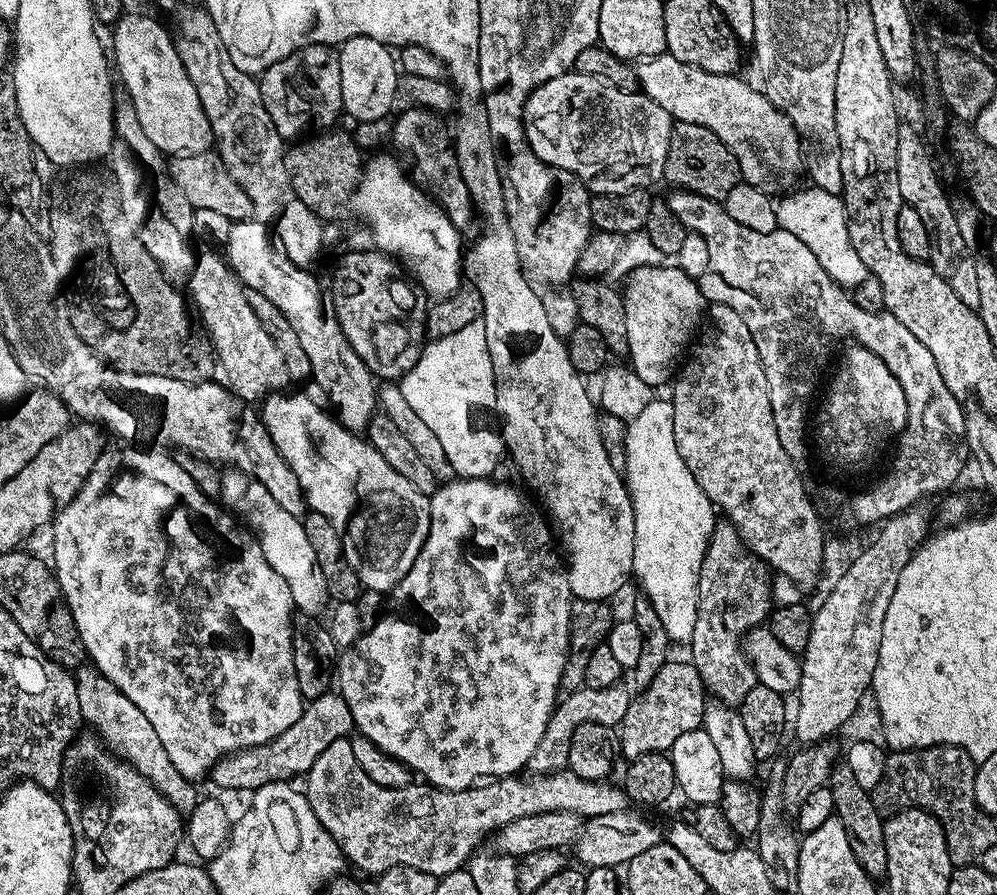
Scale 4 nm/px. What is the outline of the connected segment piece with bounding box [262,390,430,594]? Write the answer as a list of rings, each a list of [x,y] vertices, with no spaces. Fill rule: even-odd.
[[[292,391],[269,395],[262,404],[262,419],[274,446],[298,478],[305,505],[313,512],[326,514],[326,518],[334,522],[334,530],[338,530],[342,538],[346,562],[356,568],[364,588],[385,594],[391,593],[391,588],[399,589],[428,537],[429,497],[423,496],[406,478],[402,478],[363,435],[341,426],[335,415],[310,402],[303,391]]]

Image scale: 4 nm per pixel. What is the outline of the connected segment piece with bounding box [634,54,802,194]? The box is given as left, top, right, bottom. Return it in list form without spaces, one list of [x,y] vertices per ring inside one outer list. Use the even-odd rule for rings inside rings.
[[[667,54],[650,56],[637,63],[634,69],[639,91],[658,102],[658,106],[662,106],[673,121],[706,126],[706,130],[722,138],[738,162],[743,183],[753,184],[769,194],[791,189],[795,185],[792,183],[796,175],[802,172],[800,135],[794,130],[788,113],[775,108],[759,87],[751,88],[746,81],[739,80],[739,75],[710,74],[698,66],[678,62],[678,58]]]

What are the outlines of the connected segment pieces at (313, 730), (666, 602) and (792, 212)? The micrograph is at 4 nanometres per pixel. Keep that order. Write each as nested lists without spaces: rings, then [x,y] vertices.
[[[329,692],[309,701],[290,729],[283,731],[278,738],[256,747],[229,753],[223,756],[210,773],[210,780],[222,790],[246,790],[253,792],[270,783],[291,781],[294,776],[307,775],[317,761],[319,754],[330,743],[347,739],[355,724],[353,715],[344,697],[338,692]]]
[[[652,399],[642,414],[627,421],[626,427],[626,466],[622,475],[634,506],[632,571],[644,587],[643,595],[658,610],[669,641],[687,645],[694,634],[702,558],[718,523],[718,512],[686,462],[682,462],[682,454],[678,454],[671,399]]]
[[[807,187],[801,192],[789,191],[779,197],[781,200],[775,201],[776,227],[779,231],[794,234],[794,238],[802,238],[802,242],[810,246],[814,258],[818,258],[818,266],[822,266],[822,270],[830,274],[833,282],[845,290],[855,290],[870,273],[866,270],[866,262],[858,258],[858,250],[854,250],[854,242],[850,242],[848,215],[844,209],[844,201],[840,196],[830,194],[821,188]]]

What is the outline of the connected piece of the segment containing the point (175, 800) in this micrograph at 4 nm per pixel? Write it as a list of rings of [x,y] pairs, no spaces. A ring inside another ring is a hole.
[[[81,666],[75,669],[76,689],[78,690],[78,706],[85,725],[88,724],[93,733],[117,756],[133,764],[164,797],[176,807],[181,814],[191,813],[198,799],[197,785],[187,780],[178,770],[174,770],[174,762],[170,762],[170,754],[166,754],[154,725],[146,719],[146,714],[110,682],[94,666]],[[88,667],[88,668],[87,668]]]

